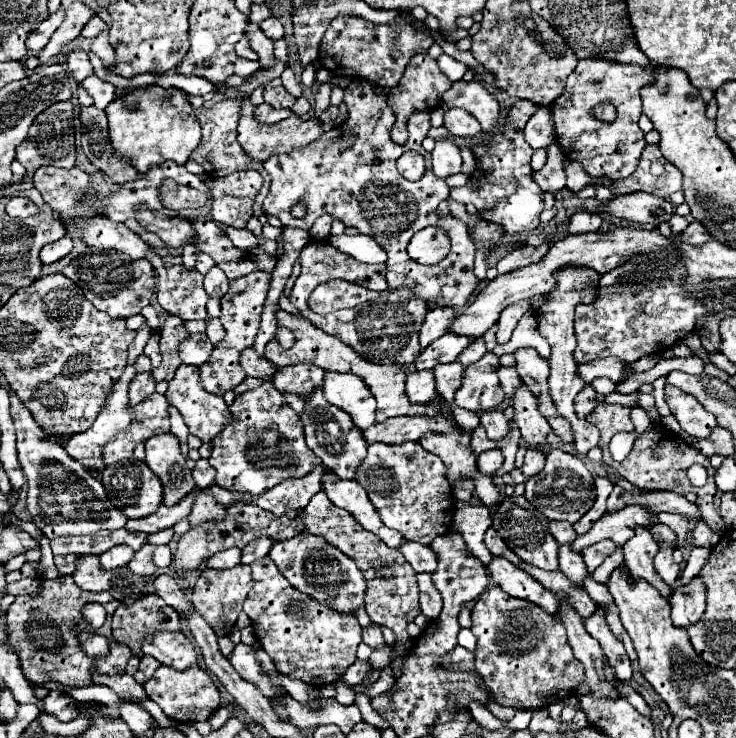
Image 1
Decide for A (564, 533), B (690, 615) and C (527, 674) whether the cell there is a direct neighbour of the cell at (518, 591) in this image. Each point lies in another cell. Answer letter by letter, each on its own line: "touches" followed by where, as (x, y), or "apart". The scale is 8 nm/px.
A: apart
B: apart
C: touches (525, 600)

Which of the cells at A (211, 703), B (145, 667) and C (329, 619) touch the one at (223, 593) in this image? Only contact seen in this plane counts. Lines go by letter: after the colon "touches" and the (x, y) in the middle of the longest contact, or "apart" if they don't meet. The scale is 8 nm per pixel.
A: apart
B: apart
C: touches (251, 587)

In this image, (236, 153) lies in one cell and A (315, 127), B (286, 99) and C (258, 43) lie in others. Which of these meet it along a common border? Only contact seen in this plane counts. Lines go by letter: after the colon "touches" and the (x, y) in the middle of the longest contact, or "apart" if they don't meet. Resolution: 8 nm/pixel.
A: touches (236, 135)
B: touches (271, 81)
C: touches (268, 66)

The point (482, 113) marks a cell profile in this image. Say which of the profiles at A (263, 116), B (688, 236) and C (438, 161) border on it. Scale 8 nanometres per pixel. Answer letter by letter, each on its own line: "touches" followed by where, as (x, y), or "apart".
A: apart
B: apart
C: apart

